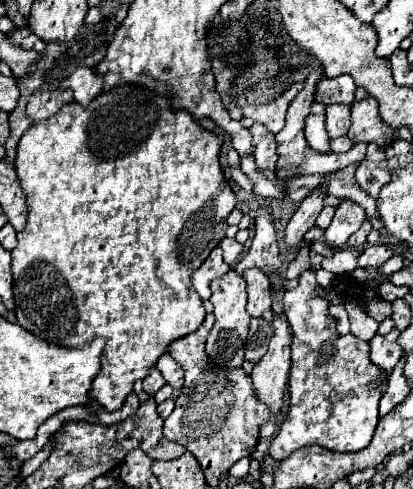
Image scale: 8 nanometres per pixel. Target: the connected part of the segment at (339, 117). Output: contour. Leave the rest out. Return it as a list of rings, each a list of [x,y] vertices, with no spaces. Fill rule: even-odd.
[[[333,103],[327,105],[325,109],[325,125],[327,125],[327,133],[331,137],[339,137],[339,135],[347,135],[349,125],[351,125],[351,107],[345,107],[343,103]]]

